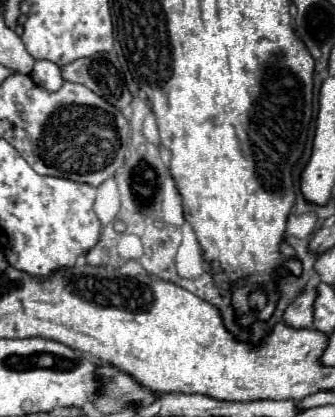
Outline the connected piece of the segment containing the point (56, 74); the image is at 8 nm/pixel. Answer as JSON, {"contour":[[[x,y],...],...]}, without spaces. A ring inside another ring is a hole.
{"contour":[[[39,60],[35,62],[35,68],[31,72],[31,78],[37,86],[43,86],[45,90],[59,90],[63,86],[63,78],[61,78],[61,70],[57,64],[49,62],[49,60]]]}

